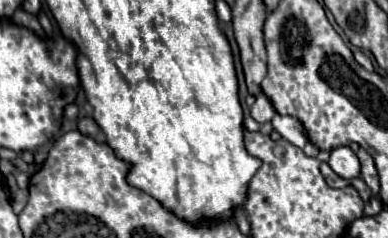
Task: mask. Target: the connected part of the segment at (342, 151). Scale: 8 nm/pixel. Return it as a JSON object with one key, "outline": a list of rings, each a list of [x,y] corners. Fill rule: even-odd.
{"outline":[[[335,147],[331,149],[331,157],[329,157],[329,165],[331,169],[343,177],[343,179],[353,179],[359,177],[359,159],[357,155],[349,149],[349,147]]]}

